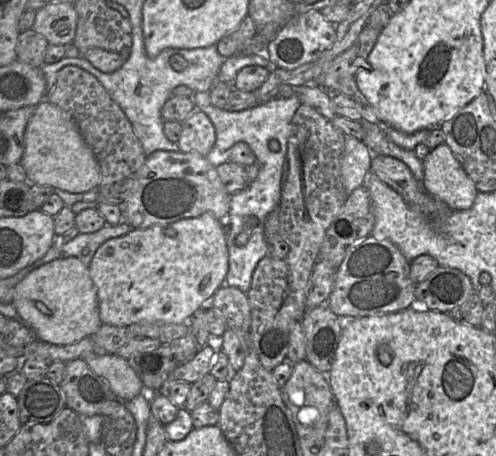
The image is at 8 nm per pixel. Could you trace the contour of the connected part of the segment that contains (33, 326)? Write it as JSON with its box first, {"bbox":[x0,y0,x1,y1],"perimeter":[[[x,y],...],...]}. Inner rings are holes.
{"bbox":[12,257,103,345],"perimeter":[[[76,257],[52,260],[26,275],[14,288],[12,304],[22,318],[23,324],[34,332],[36,339],[56,345],[76,343],[93,335],[103,324],[99,316],[97,287],[88,267]]]}

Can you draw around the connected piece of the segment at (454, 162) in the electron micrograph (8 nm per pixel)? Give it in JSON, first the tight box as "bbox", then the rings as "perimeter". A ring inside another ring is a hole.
{"bbox":[423,144,478,211],"perimeter":[[[440,144],[423,160],[424,189],[452,211],[472,207],[478,190],[449,146]]]}

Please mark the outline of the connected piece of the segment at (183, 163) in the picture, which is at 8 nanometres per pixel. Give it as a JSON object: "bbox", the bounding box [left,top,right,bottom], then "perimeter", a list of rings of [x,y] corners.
{"bbox":[121,150,231,229],"perimeter":[[[157,150],[146,157],[143,166],[133,175],[133,190],[121,203],[122,221],[133,229],[146,229],[153,225],[167,225],[186,218],[210,213],[219,221],[229,213],[231,196],[222,184],[216,167],[207,157],[193,152]]]}

